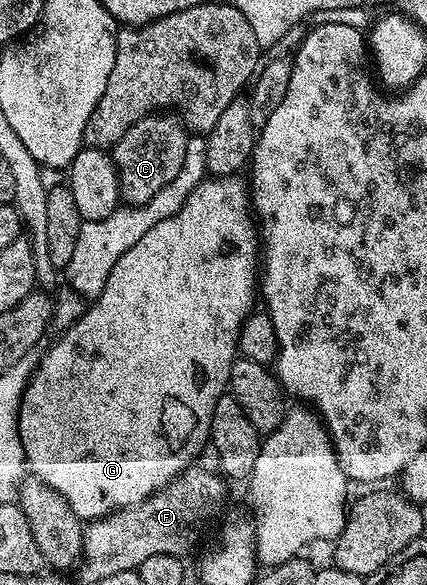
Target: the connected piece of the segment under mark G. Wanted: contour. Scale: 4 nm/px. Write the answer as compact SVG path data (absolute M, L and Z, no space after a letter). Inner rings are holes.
M241 175L220 176L217 178L207 178L200 181L196 186L196 190L192 190L192 194L188 194L188 198L184 202L184 206L180 206L180 210L176 214L172 214L172 218L164 218L164 222L156 222L156 226L152 226L152 230L148 230L148 234L144 234L144 238L140 238L140 242L136 242L136 246L132 246L132 250L127 250L120 262L116 262L116 266L112 266L112 274L108 274L108 282L104 286L104 290L96 297L96 299L85 309L85 312L79 320L67 328L58 337L59 340L47 350L42 356L42 361L36 364L36 367L31 371L30 379L23 390L22 401L19 404L18 424L20 442L23 443L24 454L26 455L26 463L29 471L33 473L38 480L42 481L47 487L54 491L58 491L68 503L71 504L72 510L76 512L83 522L99 520L113 512L120 512L127 508L135 508L140 502L144 502L152 494L162 491L168 486L168 482L175 480L185 468L191 467L195 463L194 460L202 452L202 447L207 447L210 438L210 419L216 410L216 402L227 391L230 383L230 371L234 365L238 351L238 335L242 329L242 324L246 317L251 312L255 311L254 296L260 292L260 232L256 227L255 217L252 215L252 205L250 203L250 189L247 181Z

